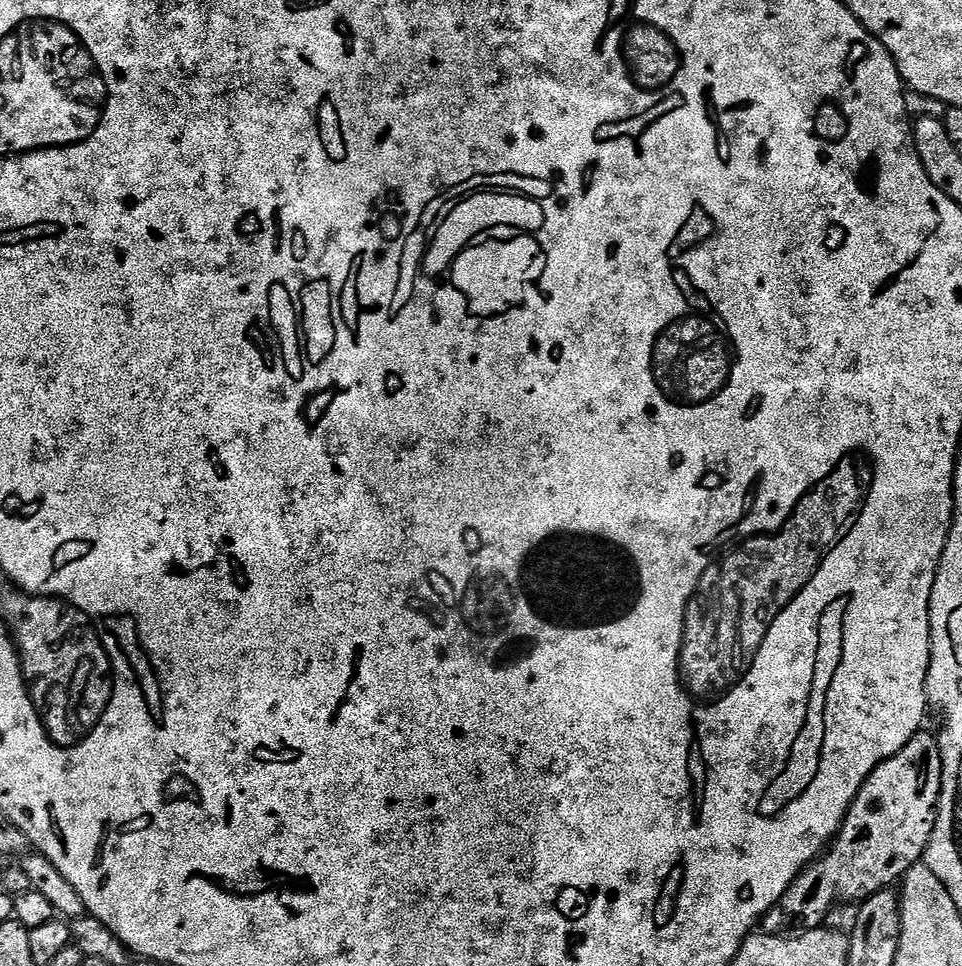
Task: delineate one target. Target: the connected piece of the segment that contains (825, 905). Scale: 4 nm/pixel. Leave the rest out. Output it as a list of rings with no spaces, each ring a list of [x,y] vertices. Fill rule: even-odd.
[[[928,730],[916,733],[898,754],[882,762],[865,778],[864,785],[858,790],[854,802],[844,819],[844,825],[836,833],[836,839],[828,845],[819,858],[812,861],[800,876],[786,890],[780,899],[778,912],[785,916],[785,929],[807,930],[821,927],[828,916],[828,911],[836,904],[836,896],[840,900],[869,900],[876,892],[891,889],[897,882],[903,881],[904,875],[916,864],[921,863],[924,851],[932,837],[936,825],[936,806],[940,802],[942,786],[942,758],[940,757],[940,741]]]

